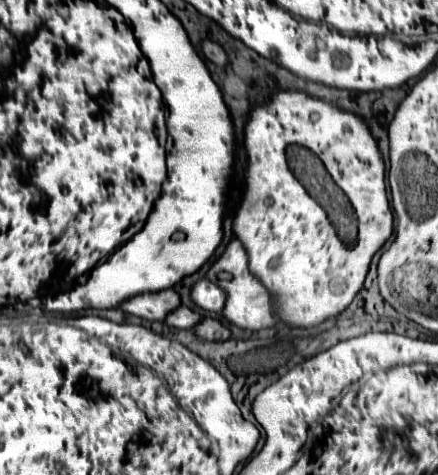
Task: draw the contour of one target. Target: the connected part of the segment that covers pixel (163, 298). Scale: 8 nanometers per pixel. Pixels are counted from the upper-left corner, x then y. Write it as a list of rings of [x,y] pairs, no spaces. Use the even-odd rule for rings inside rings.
[[[166,289],[162,293],[144,293],[140,297],[132,297],[124,301],[122,309],[148,321],[164,321],[164,317],[168,317],[168,313],[180,305],[180,295],[174,289]]]

